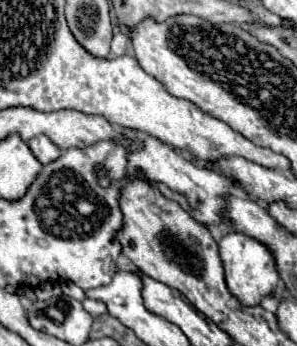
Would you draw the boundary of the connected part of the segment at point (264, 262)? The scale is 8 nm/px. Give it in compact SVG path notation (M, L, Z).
M231 231L219 241L219 253L221 253L223 267L225 267L227 287L241 305L245 305L245 307L261 305L261 299L269 297L275 291L279 273L275 269L275 259L265 245L261 245L259 241L243 235L243 233Z

